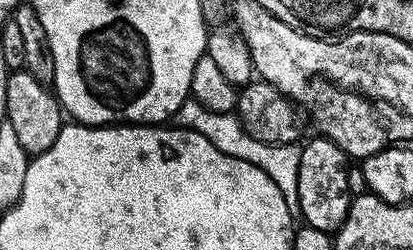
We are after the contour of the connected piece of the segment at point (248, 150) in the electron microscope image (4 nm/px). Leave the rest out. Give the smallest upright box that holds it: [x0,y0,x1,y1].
[174,97,301,220]

